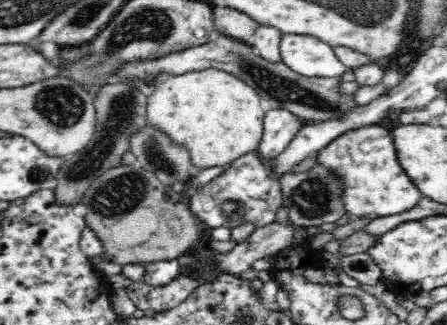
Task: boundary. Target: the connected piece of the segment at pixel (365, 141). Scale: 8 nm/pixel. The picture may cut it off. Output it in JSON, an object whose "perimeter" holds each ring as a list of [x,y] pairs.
{"perimeter":[[[372,124],[348,131],[317,151],[315,165],[329,171],[339,181],[344,209],[354,217],[388,217],[404,213],[420,201],[420,193],[398,163],[393,137],[388,129]]]}

